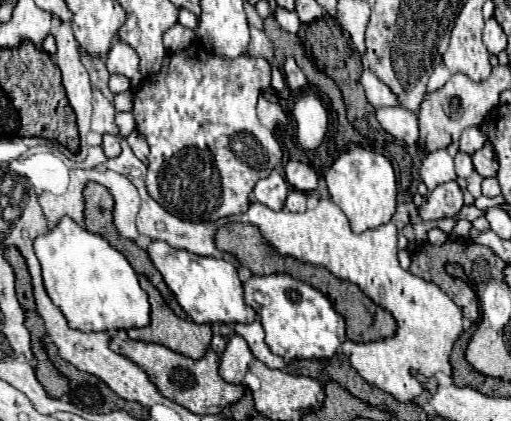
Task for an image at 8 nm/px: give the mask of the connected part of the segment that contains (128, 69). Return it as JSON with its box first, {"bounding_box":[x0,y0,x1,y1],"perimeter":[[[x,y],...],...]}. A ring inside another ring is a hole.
{"bounding_box":[105,38,141,88],"perimeter":[[[115,38],[111,44],[111,50],[105,56],[105,66],[107,66],[109,74],[127,76],[127,78],[131,78],[133,88],[137,88],[141,82],[141,74],[137,70],[137,64],[139,64],[139,60],[137,60],[135,50],[129,44]]]}

